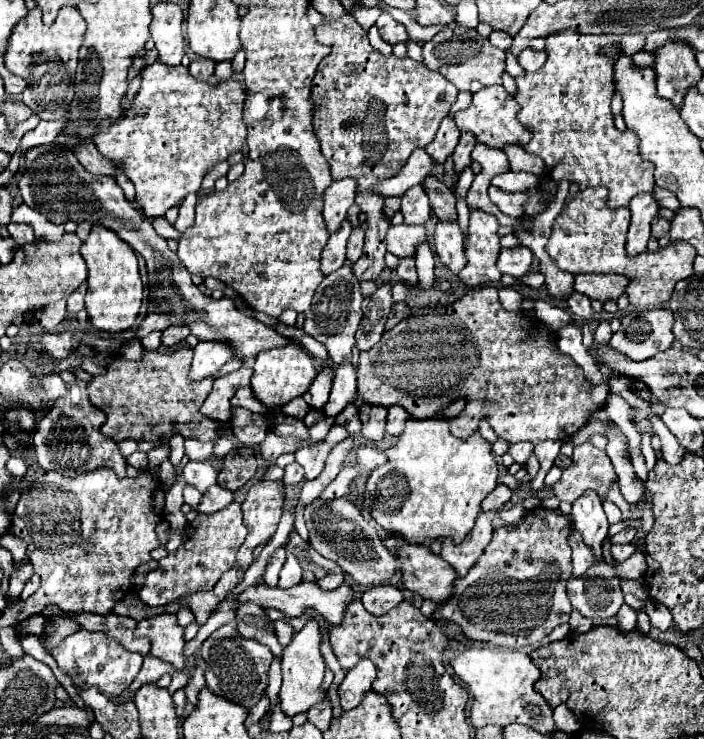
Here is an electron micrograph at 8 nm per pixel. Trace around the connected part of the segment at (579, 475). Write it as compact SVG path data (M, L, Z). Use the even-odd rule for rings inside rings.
M585 442L575 446L571 460L571 466L561 474L561 480L553 484L555 496L563 502L575 502L585 490L595 490L601 500L605 500L609 486L617 480L607 453Z

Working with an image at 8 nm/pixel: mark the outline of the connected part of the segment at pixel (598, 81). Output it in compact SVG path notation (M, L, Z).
M563 30L547 36L547 62L545 66L535 72L535 74L525 74L517 80L519 92L515 100L521 106L519 112L519 122L527 126L533 132L533 138L527 146L523 146L529 154L541 156L547 166L547 174L553 176L555 182L567 178L569 182L577 182L581 190L589 186L605 186L609 190L609 206L611 208L621 208L629 206L631 198L635 194L653 190L655 180L653 180L653 164L647 164L637 150L637 136L631 130L619 132L613 124L613 114L611 114L611 96L615 92L613 84L613 64L615 56L603 56L601 50L603 46L619 46L619 50L627 56L639 52L643 48L643 34L623 34L623 36L585 36L575 30Z

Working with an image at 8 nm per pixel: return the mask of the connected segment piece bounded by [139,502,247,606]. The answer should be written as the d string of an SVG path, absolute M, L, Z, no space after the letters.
M237 502L215 514L197 514L197 518L185 526L183 542L173 552L175 556L159 560L159 568L147 574L145 586L139 590L141 602L147 606L165 606L199 590L211 590L221 574L235 564L237 550L245 542L245 536L247 526L243 524L243 512Z

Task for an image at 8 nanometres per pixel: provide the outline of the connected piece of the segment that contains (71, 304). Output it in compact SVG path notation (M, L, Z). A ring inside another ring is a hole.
M81 284L69 298L67 298L67 312L77 314L79 310L83 310L83 296L87 292L87 284Z

